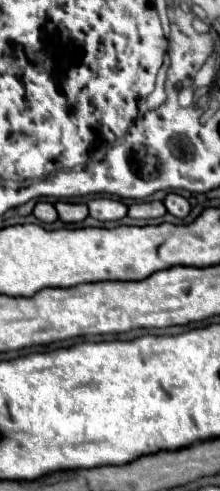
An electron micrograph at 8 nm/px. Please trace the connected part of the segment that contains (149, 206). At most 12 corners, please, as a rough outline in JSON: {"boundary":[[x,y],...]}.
{"boundary":[[163,202],[131,204],[131,218],[159,218],[167,210]]}

